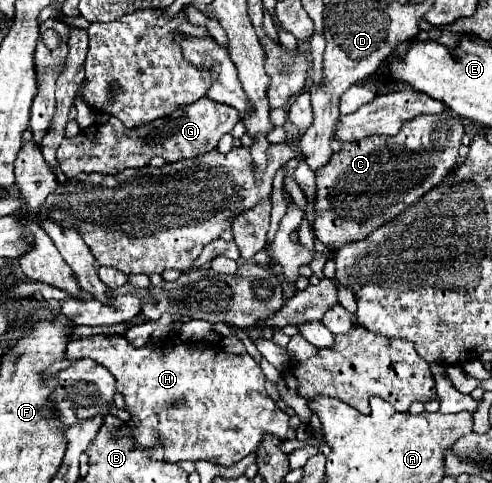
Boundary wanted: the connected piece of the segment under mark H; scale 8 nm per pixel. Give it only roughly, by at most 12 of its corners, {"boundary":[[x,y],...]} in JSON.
{"boundary":[[71,340],[111,370],[141,446],[231,466],[289,416],[249,354]]}

